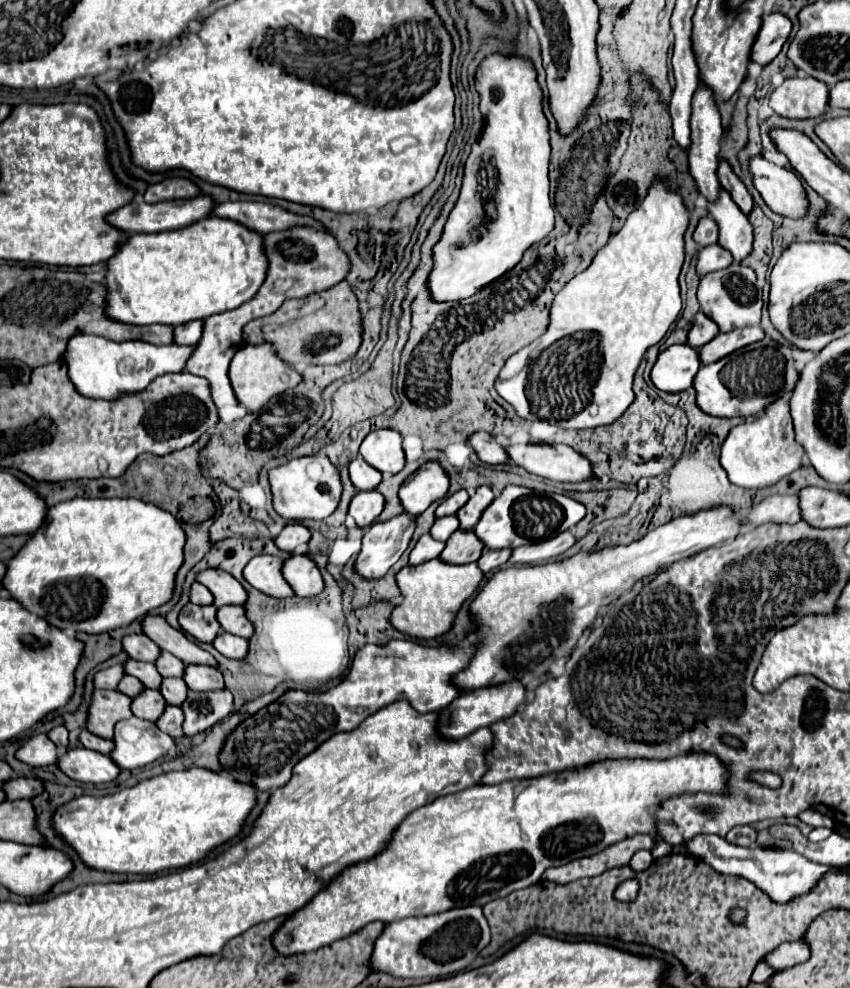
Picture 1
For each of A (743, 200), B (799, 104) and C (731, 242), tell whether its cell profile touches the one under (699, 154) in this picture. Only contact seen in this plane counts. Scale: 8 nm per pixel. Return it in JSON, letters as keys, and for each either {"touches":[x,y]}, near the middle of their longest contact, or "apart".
{"A":{"touches":[717,174]},"B":"apart","C":{"touches":[717,198]}}

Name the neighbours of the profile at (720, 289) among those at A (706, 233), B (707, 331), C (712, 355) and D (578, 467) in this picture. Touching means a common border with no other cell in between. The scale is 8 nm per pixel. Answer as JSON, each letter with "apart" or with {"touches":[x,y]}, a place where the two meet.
{"A":"apart","B":{"touches":[711,318]},"C":{"touches":[739,328]},"D":"apart"}

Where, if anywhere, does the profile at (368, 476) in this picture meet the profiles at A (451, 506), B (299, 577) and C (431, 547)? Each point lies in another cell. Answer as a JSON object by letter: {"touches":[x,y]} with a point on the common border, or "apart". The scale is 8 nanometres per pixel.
{"A":"apart","B":"apart","C":"apart"}

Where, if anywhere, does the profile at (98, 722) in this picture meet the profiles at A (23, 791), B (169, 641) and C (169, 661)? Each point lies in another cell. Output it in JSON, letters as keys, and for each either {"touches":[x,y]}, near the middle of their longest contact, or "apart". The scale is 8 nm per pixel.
{"A":"apart","B":"apart","C":"apart"}

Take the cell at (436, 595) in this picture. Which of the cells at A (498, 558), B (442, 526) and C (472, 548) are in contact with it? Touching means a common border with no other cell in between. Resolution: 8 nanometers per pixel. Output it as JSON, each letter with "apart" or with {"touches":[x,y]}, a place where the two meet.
{"A":{"touches":[480,567]},"B":"apart","C":{"touches":[456,564]}}

